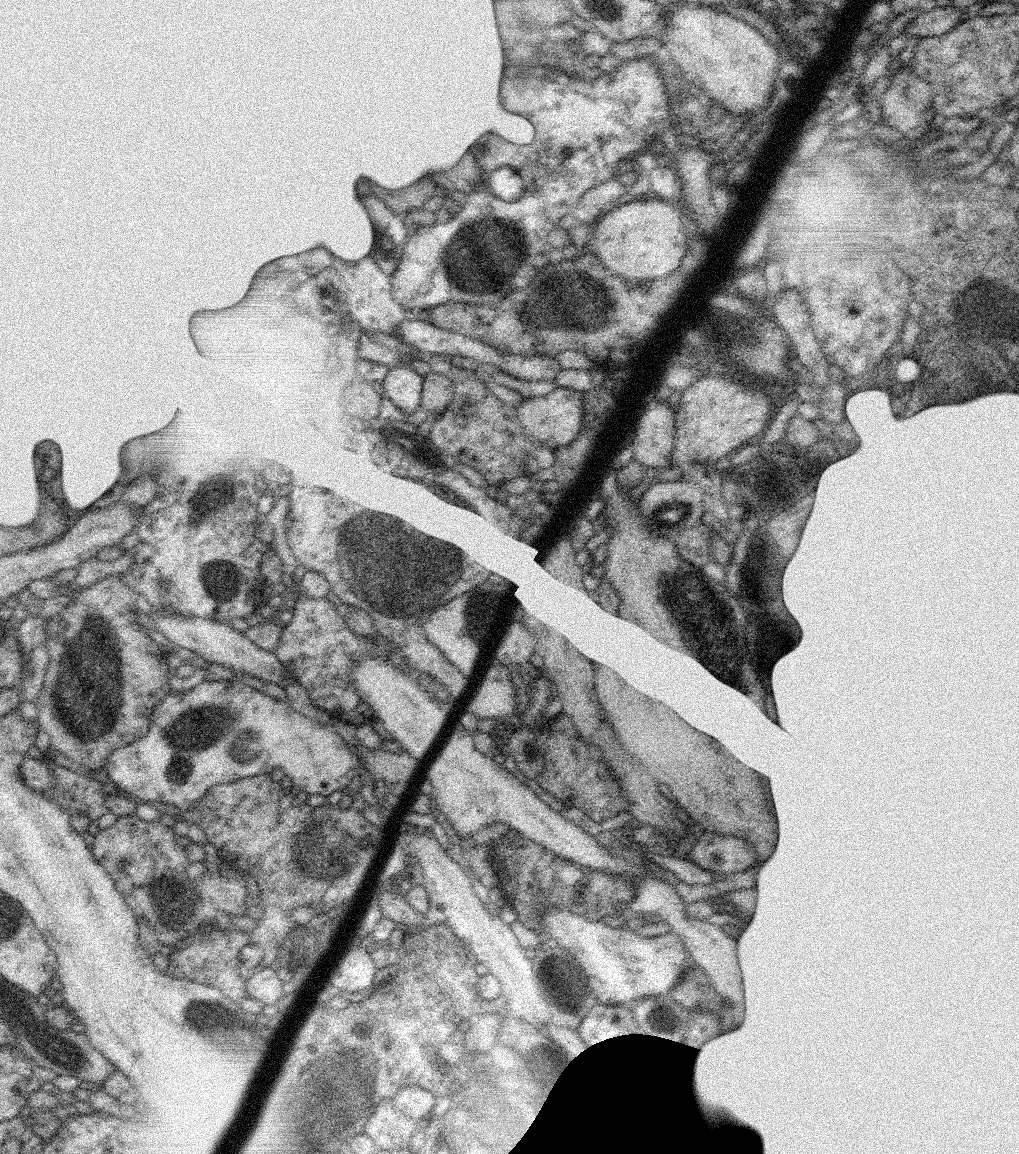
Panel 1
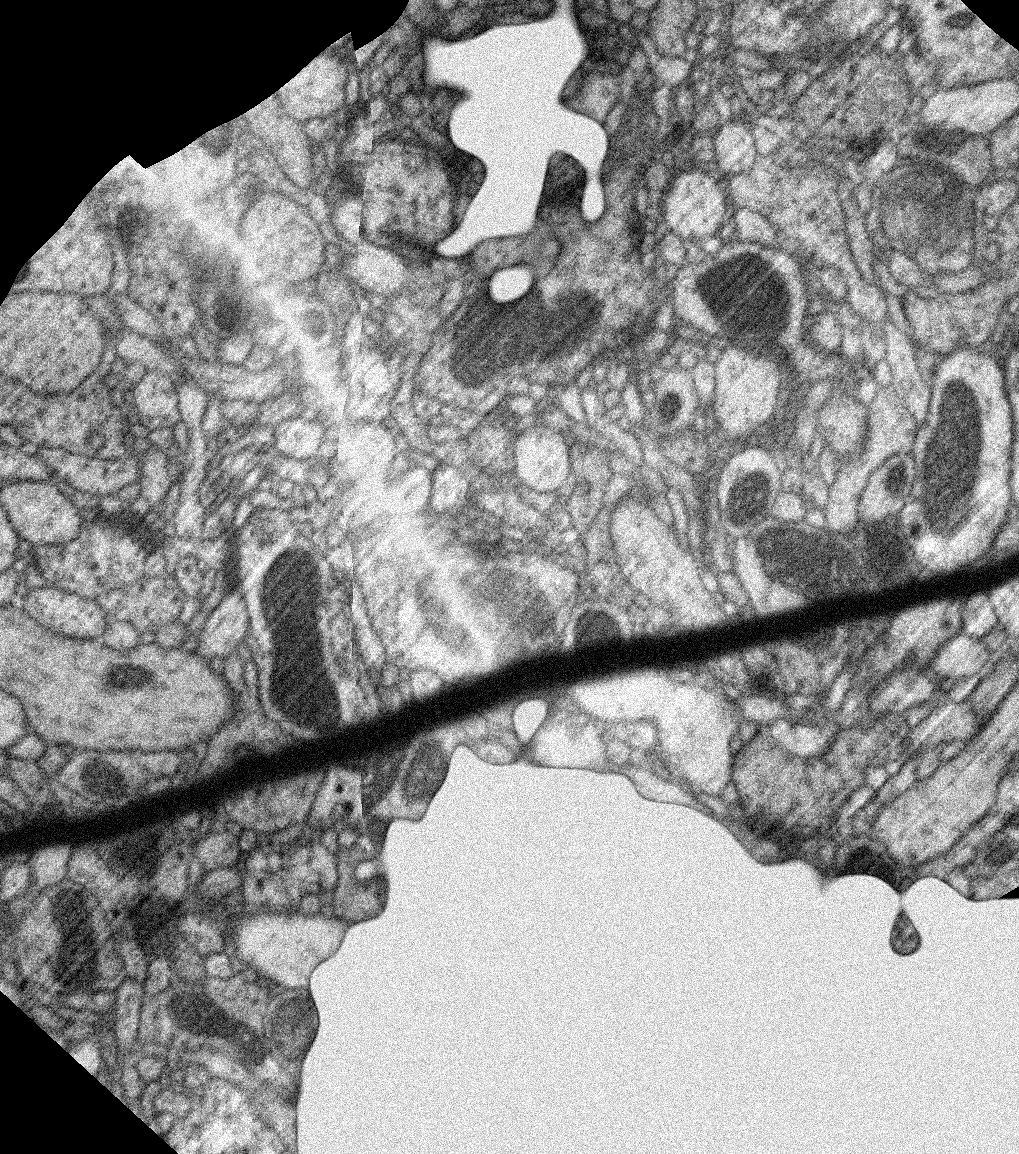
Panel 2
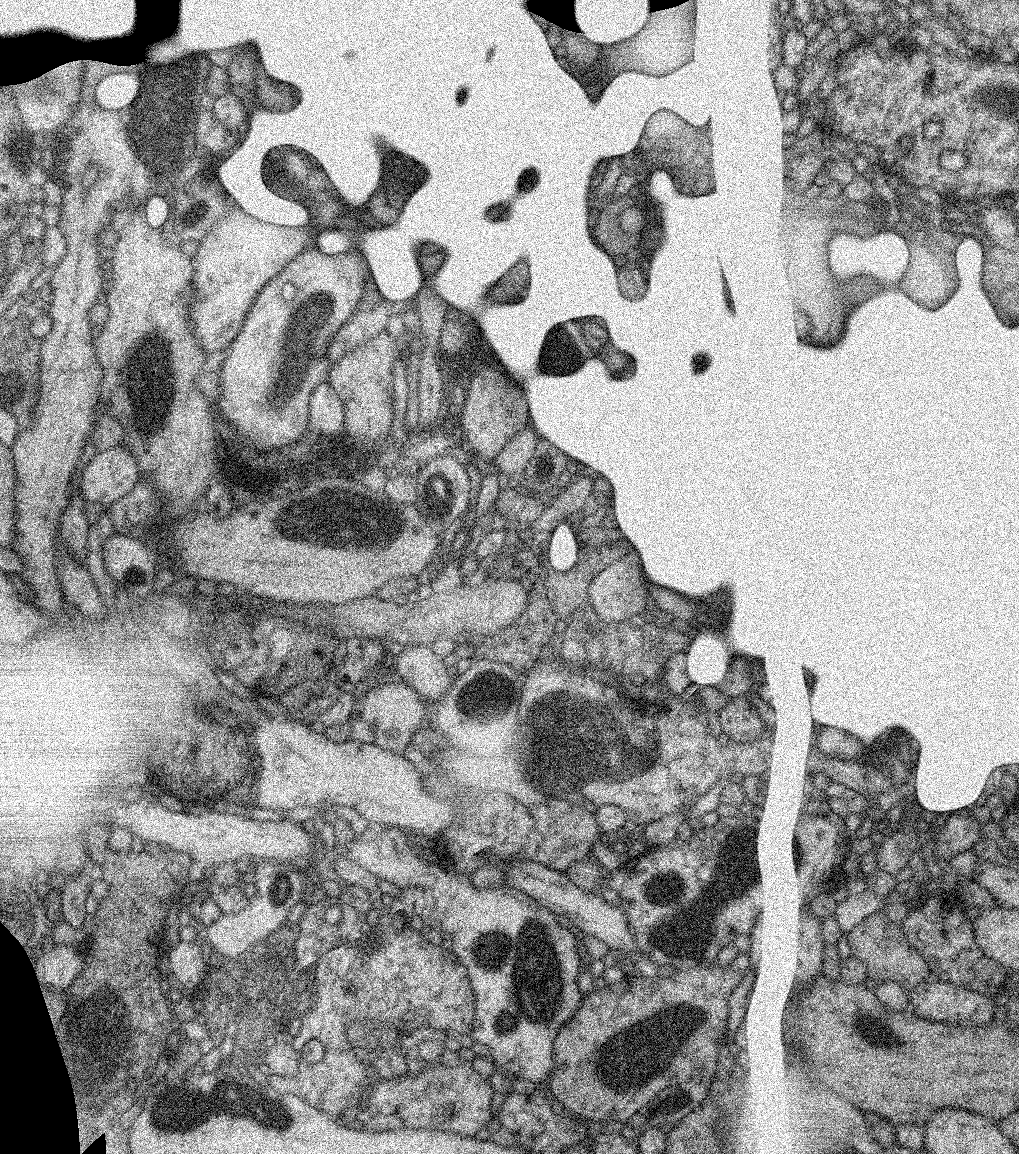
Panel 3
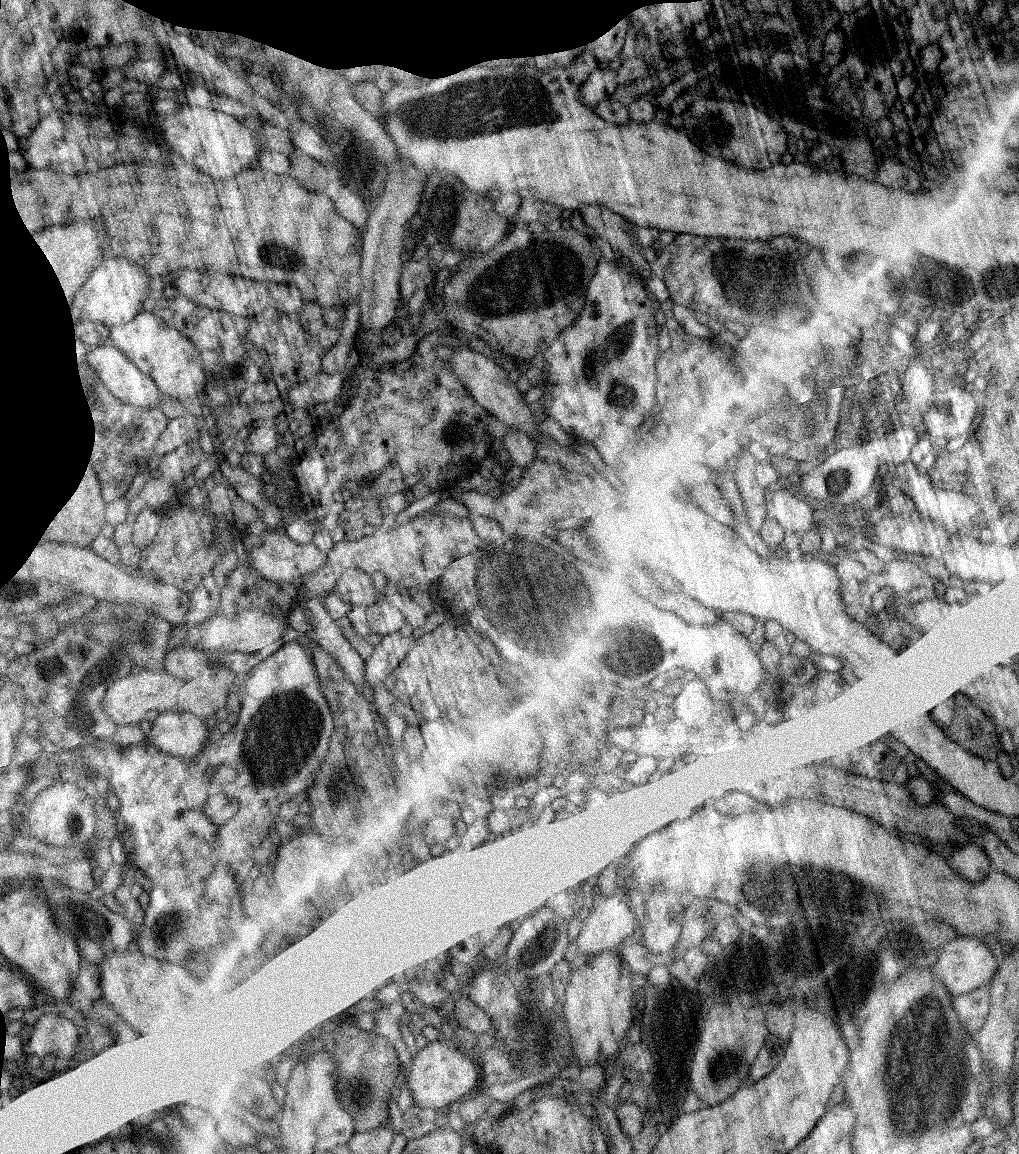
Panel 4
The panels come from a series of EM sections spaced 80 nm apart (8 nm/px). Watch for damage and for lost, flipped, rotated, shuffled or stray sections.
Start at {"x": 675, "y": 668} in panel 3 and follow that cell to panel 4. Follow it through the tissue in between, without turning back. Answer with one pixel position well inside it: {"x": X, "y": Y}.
{"x": 387, "y": 652}

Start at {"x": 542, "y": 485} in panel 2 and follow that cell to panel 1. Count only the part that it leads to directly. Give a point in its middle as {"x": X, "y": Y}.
{"x": 550, "y": 420}

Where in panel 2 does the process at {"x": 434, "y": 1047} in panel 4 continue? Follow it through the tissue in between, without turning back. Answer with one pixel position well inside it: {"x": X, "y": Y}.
{"x": 693, "y": 207}

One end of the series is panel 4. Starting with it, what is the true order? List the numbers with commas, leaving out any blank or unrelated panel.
4, 1, 3, 2

